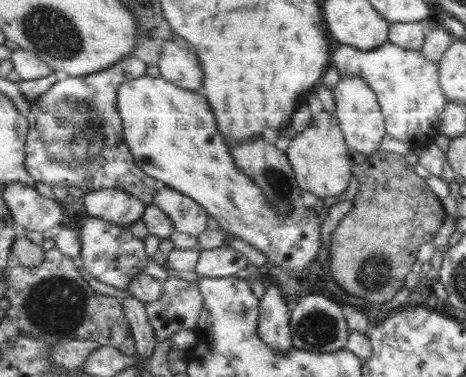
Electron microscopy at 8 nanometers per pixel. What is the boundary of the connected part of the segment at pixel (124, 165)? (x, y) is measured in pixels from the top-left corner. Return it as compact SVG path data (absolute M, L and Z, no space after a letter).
M131 55L106 71L91 73L91 75L72 77L55 83L50 91L38 97L31 104L31 130L28 144L27 170L36 182L47 186L61 185L69 189L77 187L86 193L115 188L125 191L143 200L147 205L155 201L155 195L164 184L154 179L135 162L129 144L126 142L122 115L118 109L119 89L133 79L147 76L147 63L138 56Z

